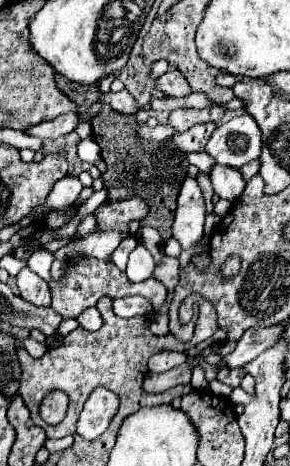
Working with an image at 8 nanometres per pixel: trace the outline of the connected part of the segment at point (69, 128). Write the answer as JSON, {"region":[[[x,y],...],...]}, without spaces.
{"region":[[[66,113],[58,119],[52,119],[52,121],[46,121],[46,123],[40,123],[40,125],[34,125],[34,127],[28,127],[24,133],[26,135],[34,135],[34,137],[40,137],[40,139],[58,139],[62,135],[68,135],[76,129],[78,125],[78,117],[76,113]]]}

